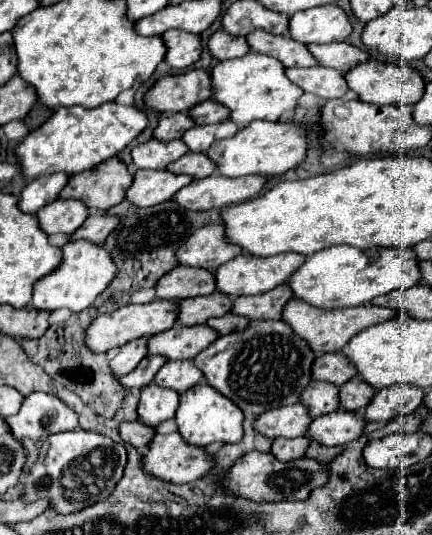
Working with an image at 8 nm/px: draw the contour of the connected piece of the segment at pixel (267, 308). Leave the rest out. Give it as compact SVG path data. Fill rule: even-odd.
M281 284L265 294L239 296L233 300L233 314L247 316L251 320L279 320L285 304L293 298L289 284Z

